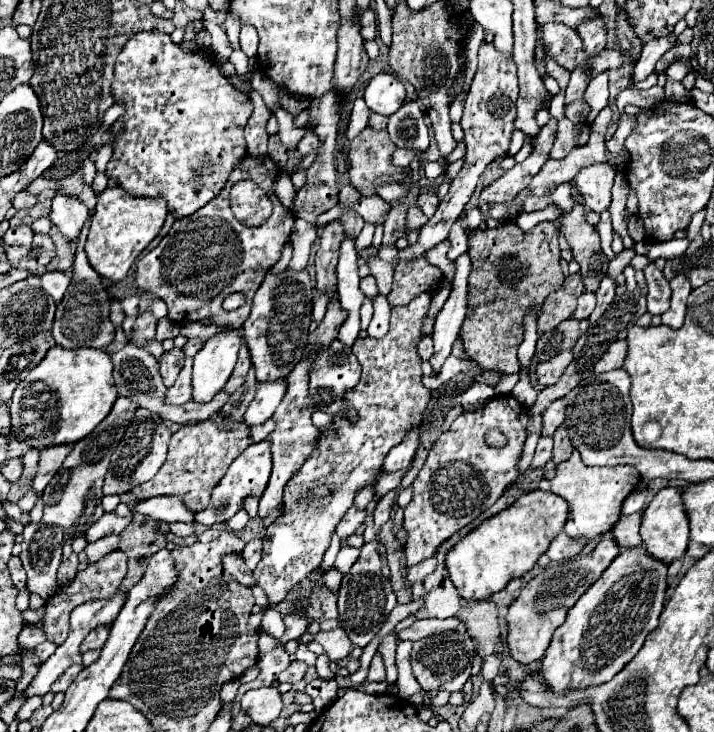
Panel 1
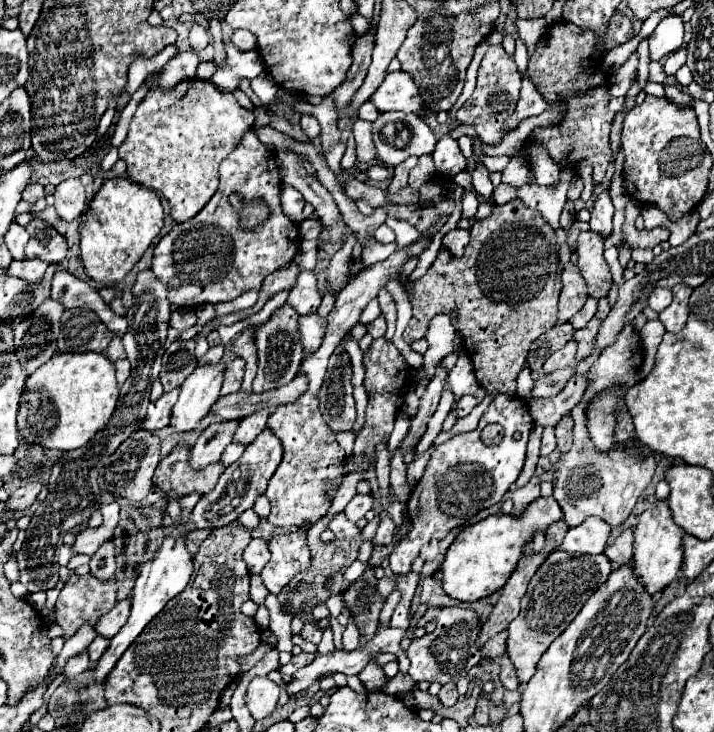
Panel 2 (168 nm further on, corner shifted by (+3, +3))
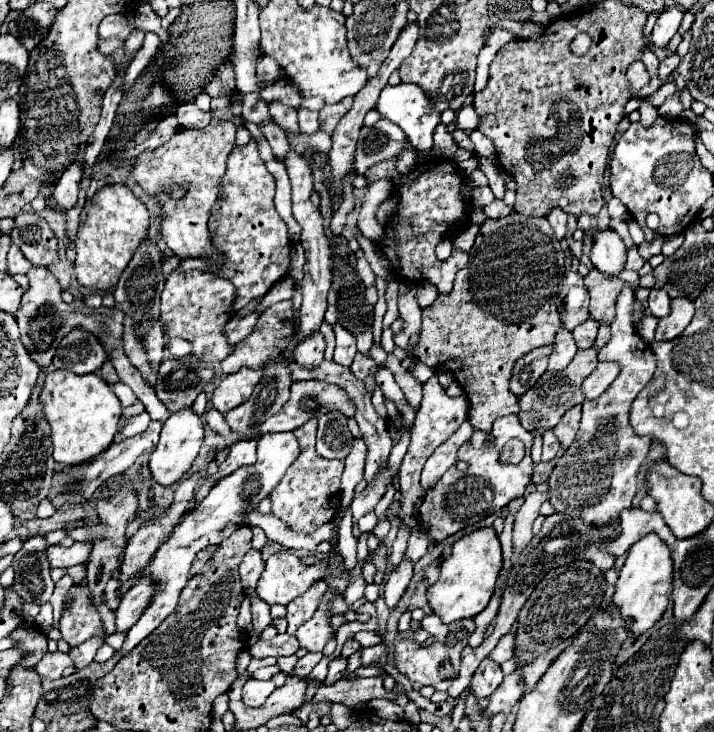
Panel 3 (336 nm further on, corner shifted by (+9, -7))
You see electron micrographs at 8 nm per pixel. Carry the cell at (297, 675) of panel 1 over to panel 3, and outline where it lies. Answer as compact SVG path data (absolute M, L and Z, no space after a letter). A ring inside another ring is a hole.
M307 653L303 659L299 659L297 661L297 665L295 665L295 669L293 669L293 675L297 675L297 677L307 677L309 673L311 673L311 669L321 661L321 653Z

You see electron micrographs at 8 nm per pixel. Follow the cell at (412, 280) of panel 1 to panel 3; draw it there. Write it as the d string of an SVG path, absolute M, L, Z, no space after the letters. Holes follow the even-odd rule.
M509 213L507 217L487 219L469 251L469 263L455 275L451 293L437 295L437 299L423 309L419 341L413 353L431 369L453 373L469 399L469 419L475 429L489 431L493 419L517 413L519 399L509 391L509 377L515 361L527 351L549 345L561 327L555 297L563 279L565 253L545 217L527 217Z

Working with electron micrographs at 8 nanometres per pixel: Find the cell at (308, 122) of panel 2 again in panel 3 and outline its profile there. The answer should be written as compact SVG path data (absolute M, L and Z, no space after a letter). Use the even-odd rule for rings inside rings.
M301 109L301 111L299 111L299 133L311 135L311 133L319 131L319 121L317 121L317 117L319 117L319 113Z

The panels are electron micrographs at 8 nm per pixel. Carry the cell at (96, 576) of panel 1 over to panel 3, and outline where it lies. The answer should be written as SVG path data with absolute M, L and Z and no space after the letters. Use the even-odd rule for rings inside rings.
M73 585L69 589L69 597L71 601L63 607L59 631L71 647L77 647L93 635L101 633L103 623L99 619L97 607L93 605L87 585Z

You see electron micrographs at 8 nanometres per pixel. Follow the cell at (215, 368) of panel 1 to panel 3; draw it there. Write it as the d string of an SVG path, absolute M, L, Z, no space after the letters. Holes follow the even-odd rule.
M183 407L177 413L171 413L171 417L163 423L159 445L153 449L151 459L149 459L149 469L157 483L171 485L171 483L179 481L183 473L187 473L187 469L191 467L193 459L197 457L197 453L201 449L203 433L205 433L205 425L201 421L201 415L197 415L193 411L193 407Z

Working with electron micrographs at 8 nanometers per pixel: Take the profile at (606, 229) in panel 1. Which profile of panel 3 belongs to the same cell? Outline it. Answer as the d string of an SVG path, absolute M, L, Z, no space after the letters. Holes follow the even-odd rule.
M625 283L617 297L615 319L609 325L611 339L599 351L599 361L619 363L621 371L601 397L583 401L583 417L577 437L571 447L559 457L549 477L549 501L555 507L555 513L579 517L587 525L613 525L613 539L621 535L621 511L633 507L631 503L637 493L637 473L651 445L651 439L639 439L637 435L633 435L633 429L629 425L629 407L655 373L655 357L649 345L635 331L633 307L635 293L633 287Z

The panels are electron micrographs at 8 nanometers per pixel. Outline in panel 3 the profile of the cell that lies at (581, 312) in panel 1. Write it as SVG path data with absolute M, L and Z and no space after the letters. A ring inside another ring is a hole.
M591 317L591 319L587 319L587 321L581 323L581 325L577 325L577 327L571 331L571 333L573 333L573 339L575 339L575 343L577 343L579 349L587 349L587 347L591 347L591 345L595 343L597 327L599 327L599 323Z

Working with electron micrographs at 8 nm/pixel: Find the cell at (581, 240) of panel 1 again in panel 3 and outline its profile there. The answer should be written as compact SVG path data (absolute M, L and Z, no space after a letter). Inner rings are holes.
M593 267L585 277L585 287L589 289L591 303L589 303L589 313L597 321L611 323L613 321L613 303L617 299L617 291L621 291L621 281L617 277L609 277L597 267Z

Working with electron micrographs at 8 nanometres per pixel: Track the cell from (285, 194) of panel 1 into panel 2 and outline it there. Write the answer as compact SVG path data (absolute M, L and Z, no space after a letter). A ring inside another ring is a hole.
M289 185L283 187L281 191L281 205L283 205L283 211L285 215L295 221L295 223L301 223L305 217L303 217L303 207L305 207L305 199L301 197L301 193Z

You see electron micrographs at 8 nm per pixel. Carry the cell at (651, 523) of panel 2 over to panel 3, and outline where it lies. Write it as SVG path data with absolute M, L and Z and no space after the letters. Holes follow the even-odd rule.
M647 533L629 549L615 589L613 603L625 617L633 619L633 623L627 619L633 635L645 633L663 615L673 591L673 559L669 547L659 539L657 533Z

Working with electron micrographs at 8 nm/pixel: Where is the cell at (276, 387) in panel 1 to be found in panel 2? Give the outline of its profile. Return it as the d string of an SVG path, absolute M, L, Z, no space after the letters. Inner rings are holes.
M261 409L259 413L253 413L253 415L245 417L245 419L241 419L239 421L239 429L237 429L233 441L235 443L243 443L245 447L251 445L251 441L255 441L255 437L265 429L267 417L269 417L267 409Z

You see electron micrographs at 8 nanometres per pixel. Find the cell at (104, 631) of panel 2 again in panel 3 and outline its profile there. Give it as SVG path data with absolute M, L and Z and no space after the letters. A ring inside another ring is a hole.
M143 575L123 595L123 599L121 599L121 603L119 603L117 611L115 611L115 627L117 627L117 633L129 631L137 623L141 611L145 609L145 605L149 605L149 599L153 597L153 593L155 593L155 589L153 589L151 579L147 575Z

